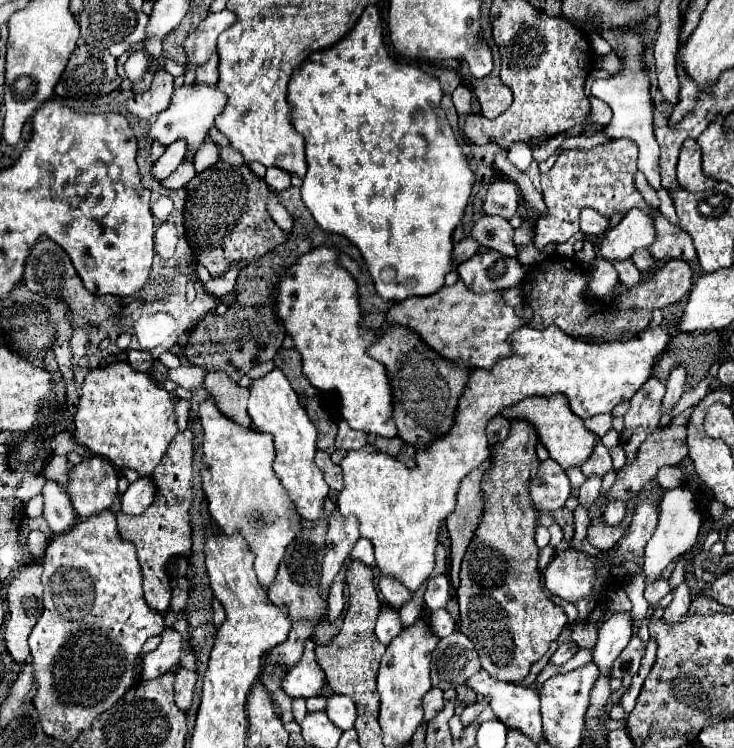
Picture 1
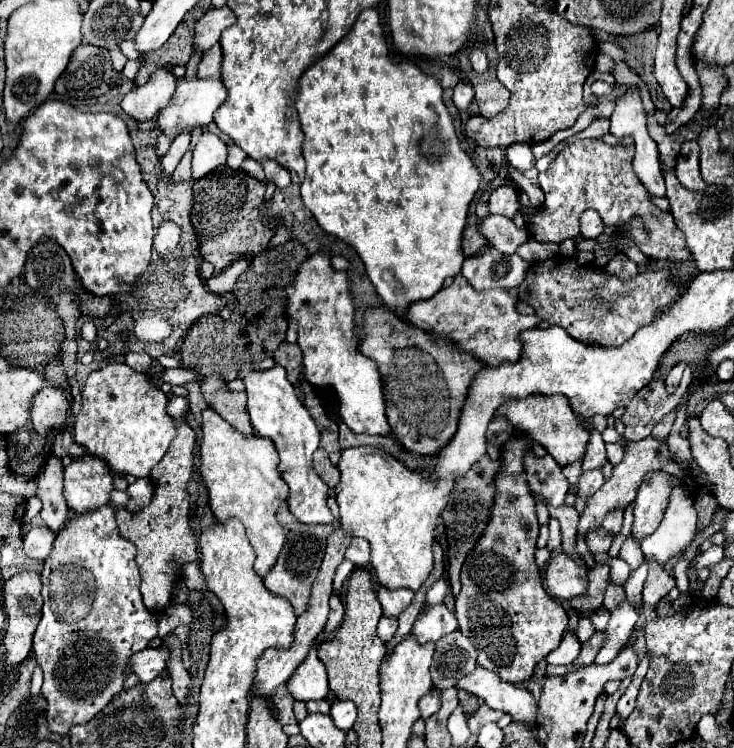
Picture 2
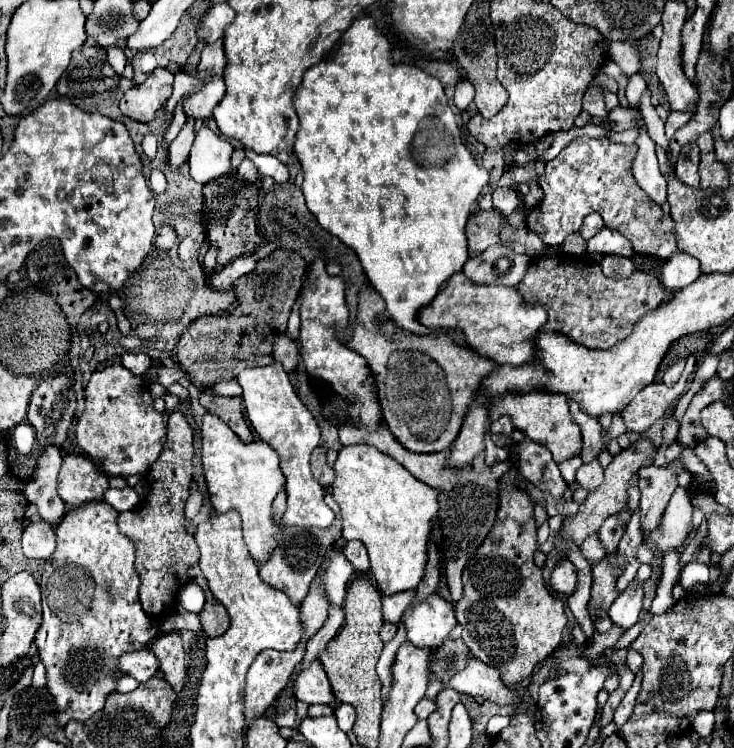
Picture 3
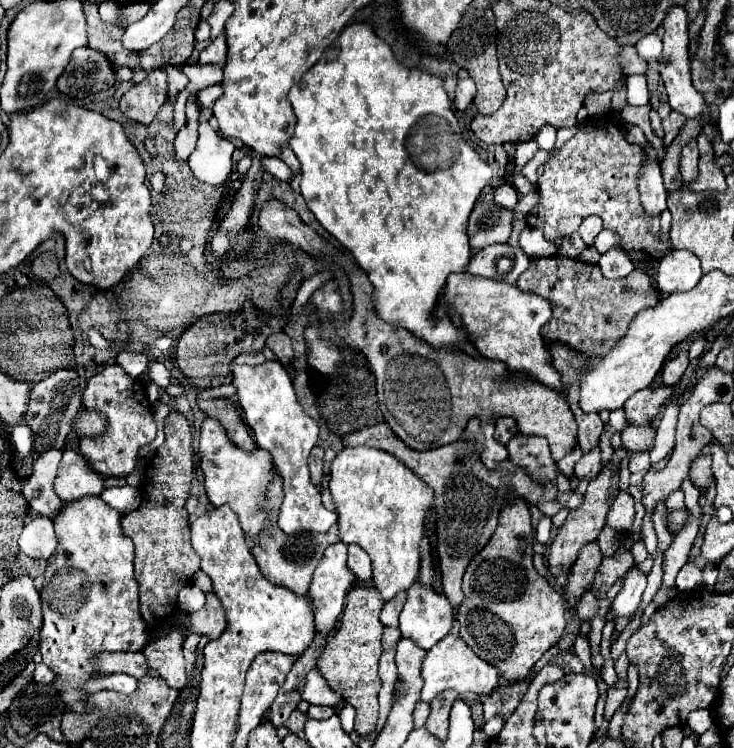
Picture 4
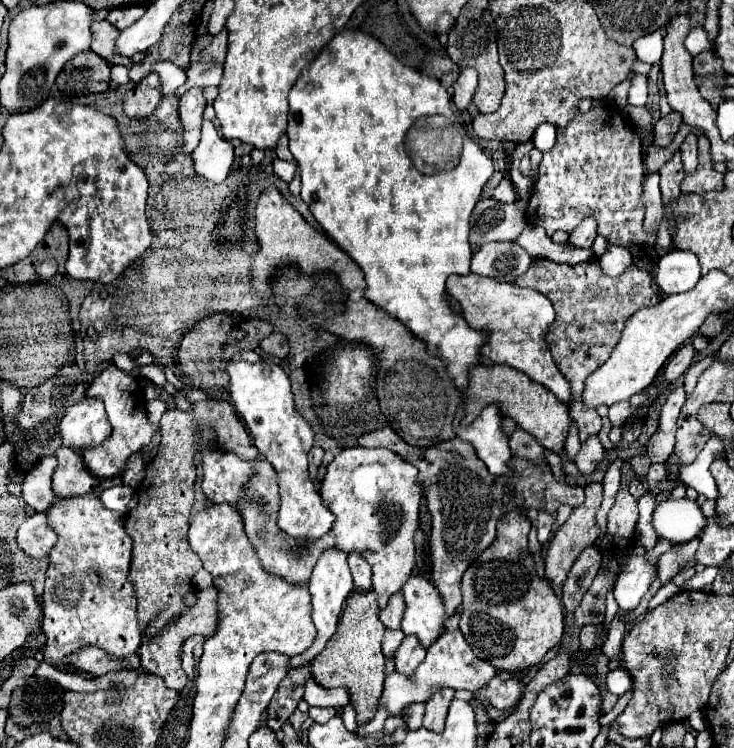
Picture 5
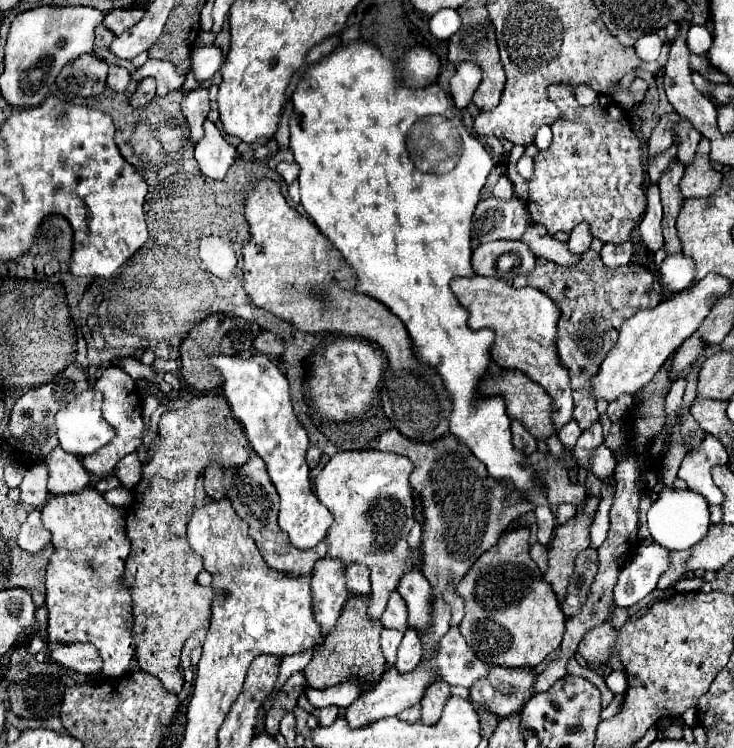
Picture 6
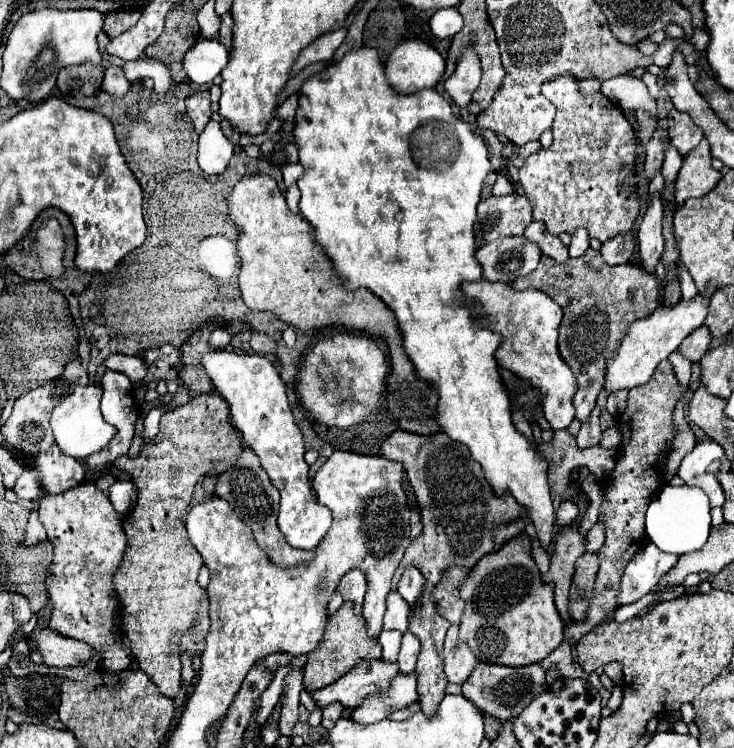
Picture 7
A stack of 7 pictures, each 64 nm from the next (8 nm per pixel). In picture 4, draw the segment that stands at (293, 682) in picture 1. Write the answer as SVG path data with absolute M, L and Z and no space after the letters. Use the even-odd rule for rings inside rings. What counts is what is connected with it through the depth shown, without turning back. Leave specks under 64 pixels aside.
M318 668L308 672L304 678L304 688L302 688L302 700L318 706L340 706L344 700L340 694L330 690L328 682L320 676Z

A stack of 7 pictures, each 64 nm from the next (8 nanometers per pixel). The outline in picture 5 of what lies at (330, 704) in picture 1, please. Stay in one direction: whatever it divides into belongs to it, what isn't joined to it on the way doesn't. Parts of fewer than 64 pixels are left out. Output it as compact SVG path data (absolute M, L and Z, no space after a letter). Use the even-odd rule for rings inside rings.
M352 704L344 706L344 710L342 710L342 722L344 722L346 730L350 730L350 732L356 730L356 712L354 712Z

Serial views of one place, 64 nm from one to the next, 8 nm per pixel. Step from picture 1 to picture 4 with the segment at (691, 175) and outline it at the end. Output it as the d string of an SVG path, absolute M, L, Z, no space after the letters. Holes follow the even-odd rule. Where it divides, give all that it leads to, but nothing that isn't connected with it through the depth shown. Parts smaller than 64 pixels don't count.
M690 140L680 154L680 176L684 184L690 184L698 176L698 146L696 140Z

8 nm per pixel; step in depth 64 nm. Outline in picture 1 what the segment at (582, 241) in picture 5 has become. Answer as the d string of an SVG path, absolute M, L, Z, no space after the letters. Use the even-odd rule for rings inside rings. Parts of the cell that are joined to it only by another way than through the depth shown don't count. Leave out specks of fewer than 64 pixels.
M584 208L580 212L580 230L586 236L598 236L602 234L610 224L608 216L600 216L600 212L596 212L594 208Z

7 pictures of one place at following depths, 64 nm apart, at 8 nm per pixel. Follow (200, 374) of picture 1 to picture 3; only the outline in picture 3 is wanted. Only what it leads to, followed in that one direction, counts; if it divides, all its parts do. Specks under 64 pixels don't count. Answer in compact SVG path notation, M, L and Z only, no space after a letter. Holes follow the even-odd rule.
M160 366L160 370L158 370L158 382L162 386L170 386L170 384L178 382L180 378L184 378L184 370L182 368L166 368L166 366Z

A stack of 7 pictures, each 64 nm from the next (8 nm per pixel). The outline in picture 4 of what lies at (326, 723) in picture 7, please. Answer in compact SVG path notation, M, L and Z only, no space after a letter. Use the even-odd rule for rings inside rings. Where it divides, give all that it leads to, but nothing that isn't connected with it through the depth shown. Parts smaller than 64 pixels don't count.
M310 706L310 710L306 712L308 718L314 718L314 720L326 720L334 714L334 708L328 708L328 706Z

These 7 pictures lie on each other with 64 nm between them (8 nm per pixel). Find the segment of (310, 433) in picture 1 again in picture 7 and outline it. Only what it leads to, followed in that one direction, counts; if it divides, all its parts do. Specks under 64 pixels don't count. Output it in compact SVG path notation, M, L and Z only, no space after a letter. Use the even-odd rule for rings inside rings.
M228 350L208 352L202 356L202 366L206 368L218 394L230 404L232 426L242 432L244 444L250 446L266 468L272 484L280 490L280 514L278 528L286 536L292 548L312 550L324 538L332 524L330 510L316 502L308 480L308 464L304 462L304 436L294 422L286 384L270 360L258 354L236 354Z

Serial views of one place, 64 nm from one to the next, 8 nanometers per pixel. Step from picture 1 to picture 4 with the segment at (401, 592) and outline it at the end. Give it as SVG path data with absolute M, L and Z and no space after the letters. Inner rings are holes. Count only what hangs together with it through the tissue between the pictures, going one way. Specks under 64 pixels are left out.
M400 592L396 594L392 600L388 600L382 608L382 614L380 614L380 620L384 626L392 626L392 628L398 628L398 616L404 608L404 600L406 600L406 592Z

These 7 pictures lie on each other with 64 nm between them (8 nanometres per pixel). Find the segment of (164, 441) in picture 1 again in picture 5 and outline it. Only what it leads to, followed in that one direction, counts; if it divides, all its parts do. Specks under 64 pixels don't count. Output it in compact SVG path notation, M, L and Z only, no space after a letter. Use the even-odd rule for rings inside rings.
M110 364L102 374L98 374L92 384L86 390L86 396L98 398L104 402L106 412L108 412L108 422L112 426L112 436L100 444L100 448L84 448L82 458L90 472L98 478L112 478L124 472L128 458L138 452L142 446L152 442L152 436L156 432L156 426L148 422L146 414L146 402L138 398L138 382L118 366Z

